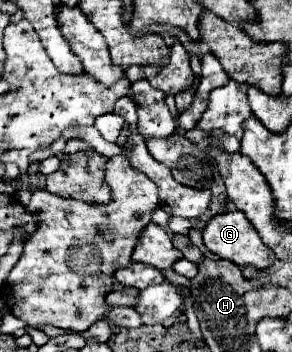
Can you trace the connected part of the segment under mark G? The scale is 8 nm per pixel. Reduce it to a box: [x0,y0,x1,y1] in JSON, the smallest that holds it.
[204,210,274,270]

